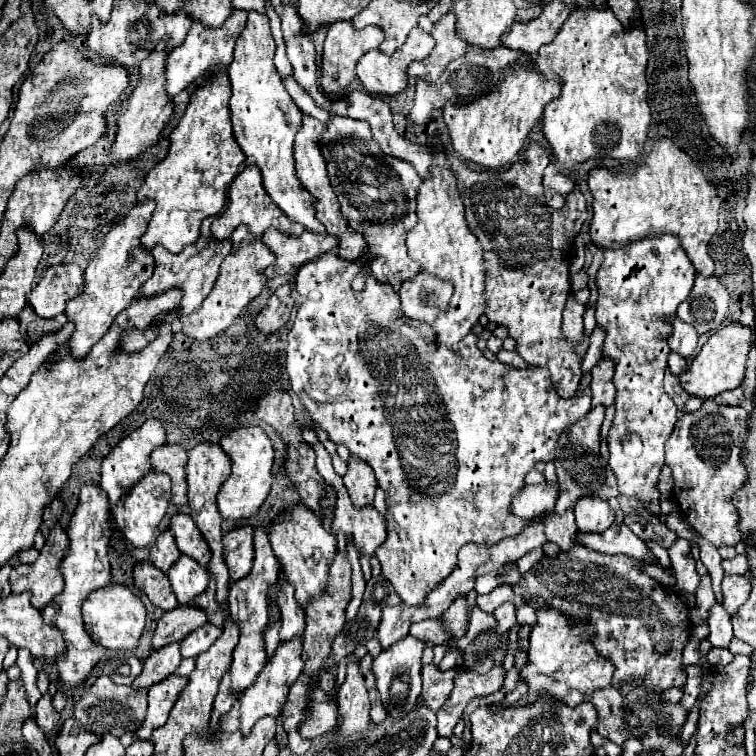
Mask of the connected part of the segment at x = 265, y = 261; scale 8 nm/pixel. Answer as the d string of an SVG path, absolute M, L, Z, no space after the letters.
M243 225L235 229L231 239L233 239L233 251L221 263L221 271L219 271L219 277L217 277L211 293L201 303L199 311L195 311L193 315L181 317L183 333L189 335L191 339L203 341L203 339L211 339L217 333L225 331L231 325L231 321L241 313L241 309L245 305L249 305L249 301L253 301L267 283L265 269L275 261L273 251L269 251L269 247L265 247L265 243L261 239L253 237L249 227L243 227Z

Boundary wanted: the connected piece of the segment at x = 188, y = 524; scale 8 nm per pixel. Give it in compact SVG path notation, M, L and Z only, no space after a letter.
M183 513L173 515L171 523L169 523L169 531L175 537L175 543L181 553L193 557L199 565L207 567L207 563L211 559L211 551L203 539L203 535L199 533L195 521L191 519L191 515L183 515Z

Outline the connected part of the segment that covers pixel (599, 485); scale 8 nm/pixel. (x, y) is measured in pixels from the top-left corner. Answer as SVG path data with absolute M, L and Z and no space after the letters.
M597 405L593 407L583 419L577 419L571 423L559 437L557 451L555 451L555 471L561 483L561 497L557 501L557 513L565 511L565 507L573 507L577 499L581 497L601 497L601 499L611 499L617 497L617 481L613 471L609 469L607 461L599 455L599 443L601 443L601 423L605 417L605 407Z

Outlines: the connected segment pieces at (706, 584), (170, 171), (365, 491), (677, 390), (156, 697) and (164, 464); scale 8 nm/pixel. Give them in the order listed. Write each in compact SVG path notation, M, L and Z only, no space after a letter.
M701 579L701 585L695 591L695 601L697 601L697 611L691 611L693 623L697 625L701 619L707 619L707 611L715 605L715 595L711 589L711 579Z
M215 67L211 77L191 95L183 119L169 135L171 145L167 157L147 173L137 193L139 201L149 197L157 203L147 233L141 239L143 247L153 249L155 245L163 245L171 253L177 253L185 245L197 241L203 219L221 213L229 183L235 179L239 165L245 161L245 155L233 137L229 97L231 83L227 67Z
M349 455L347 459L349 471L343 475L343 483L351 495L351 501L355 507L365 507L373 503L375 491L377 491L377 479L367 463L359 459L357 455Z
M669 369L665 371L665 391L675 401L677 409L681 411L681 403L685 403L685 399L689 399L689 395L685 395L685 391L679 385L679 379L675 379L675 375Z
M171 675L169 679L161 681L149 689L149 709L147 709L145 721L137 729L139 739L147 741L151 737L153 729L161 727L167 721L169 711L173 707L173 699L177 699L177 695L181 693L181 687L185 687L185 677Z
M163 445L151 453L153 469L167 473L173 483L171 501L175 505L187 505L187 483L185 483L185 465L187 451L181 445Z

